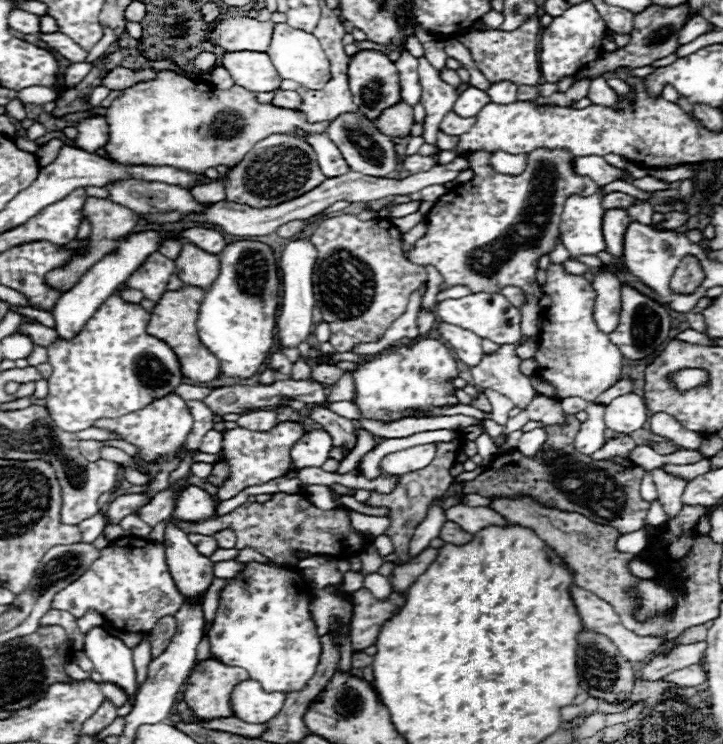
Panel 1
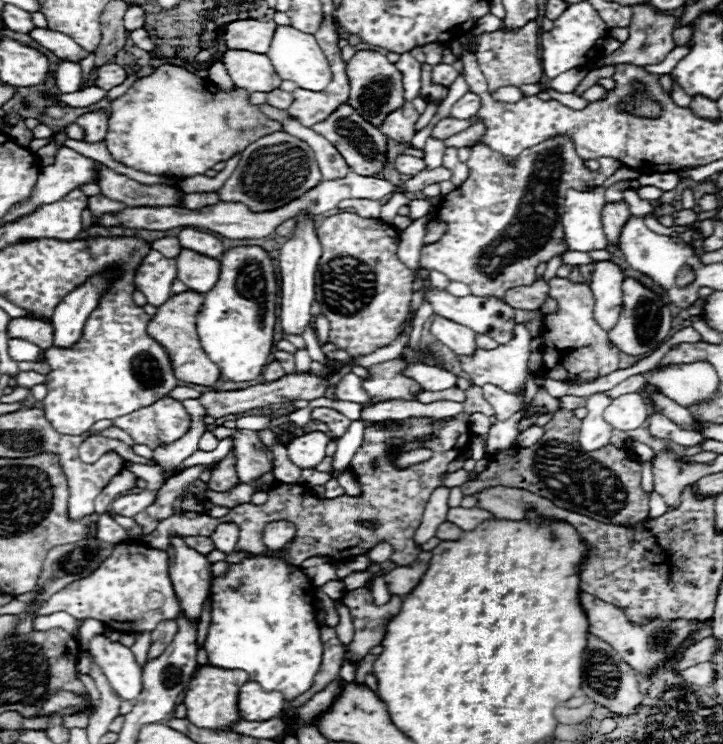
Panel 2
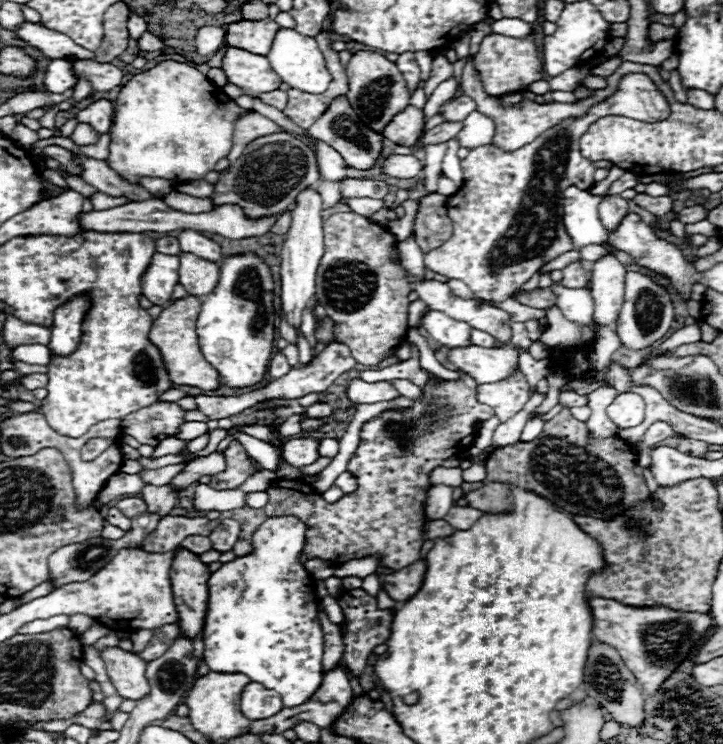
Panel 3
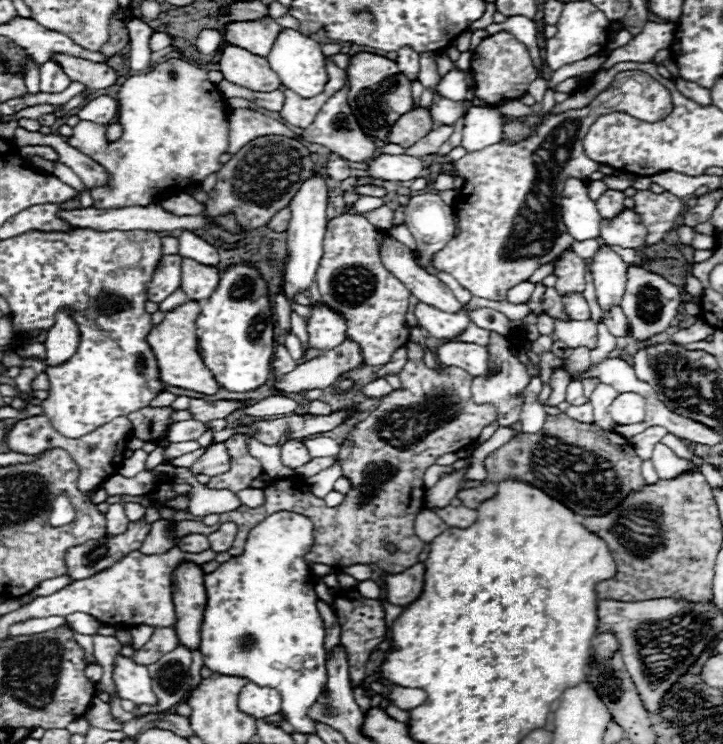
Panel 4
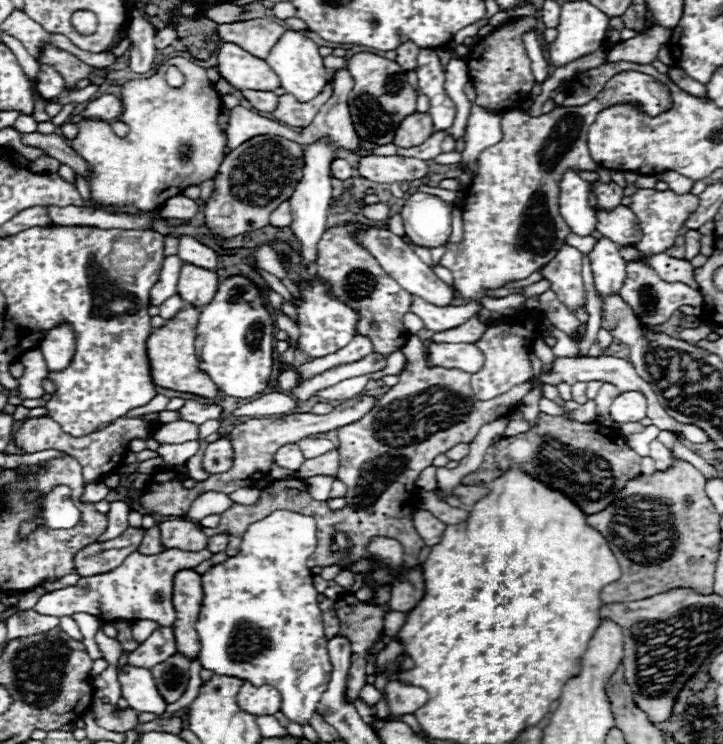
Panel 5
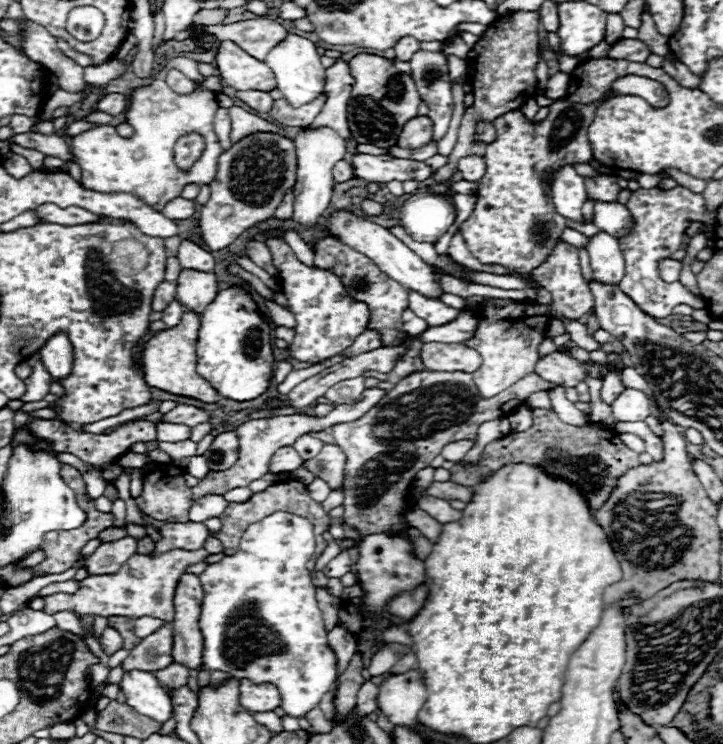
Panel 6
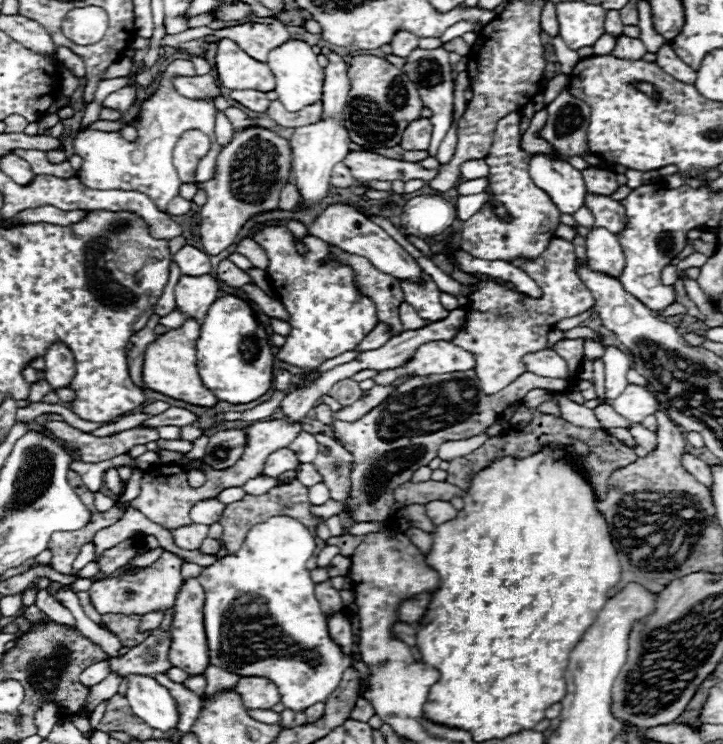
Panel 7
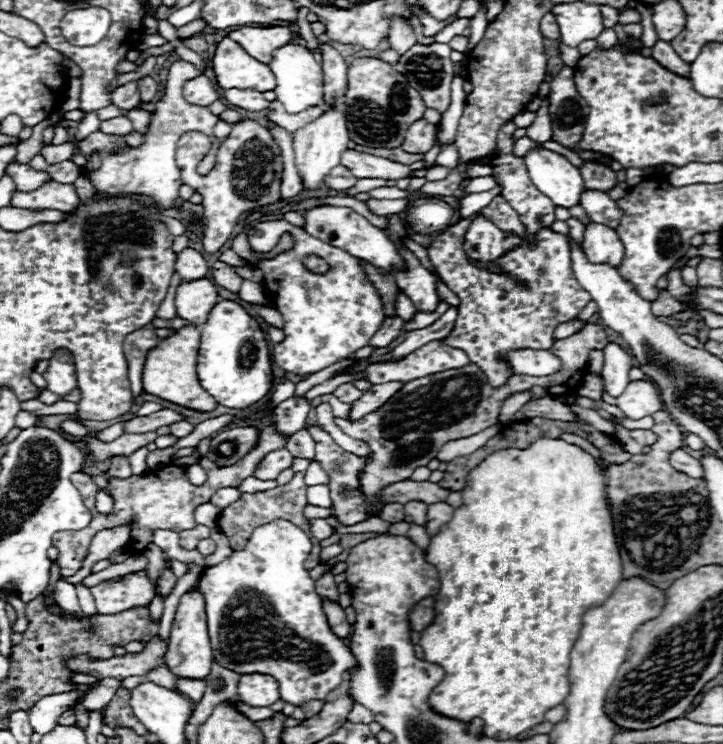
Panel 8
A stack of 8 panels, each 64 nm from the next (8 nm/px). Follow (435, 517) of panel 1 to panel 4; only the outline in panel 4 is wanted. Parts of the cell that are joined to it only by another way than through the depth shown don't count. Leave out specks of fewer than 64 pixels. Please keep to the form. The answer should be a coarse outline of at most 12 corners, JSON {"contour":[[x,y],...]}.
{"contour":[[446,474],[426,490],[426,508],[450,506],[462,474]]}

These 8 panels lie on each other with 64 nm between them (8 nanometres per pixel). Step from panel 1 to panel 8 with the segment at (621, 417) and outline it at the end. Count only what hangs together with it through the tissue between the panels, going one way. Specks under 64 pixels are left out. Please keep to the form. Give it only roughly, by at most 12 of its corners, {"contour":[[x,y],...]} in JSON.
{"contour":[[650,380],[630,382],[616,406],[638,420],[662,410]]}

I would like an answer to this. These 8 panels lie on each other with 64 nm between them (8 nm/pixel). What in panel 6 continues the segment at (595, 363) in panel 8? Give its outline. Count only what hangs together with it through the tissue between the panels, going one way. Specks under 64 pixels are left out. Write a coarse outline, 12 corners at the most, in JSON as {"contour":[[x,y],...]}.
{"contour":[[560,318],[566,324],[566,334],[586,352],[600,344],[586,334],[580,320]]}

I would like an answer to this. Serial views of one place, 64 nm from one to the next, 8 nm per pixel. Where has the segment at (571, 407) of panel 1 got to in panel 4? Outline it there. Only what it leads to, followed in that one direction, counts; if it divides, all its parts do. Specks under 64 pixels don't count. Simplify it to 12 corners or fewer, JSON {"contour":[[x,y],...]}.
{"contour":[[582,382],[568,384],[566,402],[572,406],[586,404]]}

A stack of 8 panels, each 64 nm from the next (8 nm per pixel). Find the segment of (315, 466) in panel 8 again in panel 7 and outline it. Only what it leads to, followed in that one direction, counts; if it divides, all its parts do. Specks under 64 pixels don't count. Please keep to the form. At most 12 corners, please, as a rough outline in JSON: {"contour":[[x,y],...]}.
{"contour":[[300,464],[296,478],[304,486],[314,486],[322,482],[322,476],[312,464]]}

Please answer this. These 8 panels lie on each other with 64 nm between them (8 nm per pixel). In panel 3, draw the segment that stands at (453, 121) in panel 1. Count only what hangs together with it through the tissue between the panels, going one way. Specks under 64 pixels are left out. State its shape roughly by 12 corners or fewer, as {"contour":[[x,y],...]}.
{"contour":[[442,122],[416,144],[448,142],[464,128],[464,122]]}

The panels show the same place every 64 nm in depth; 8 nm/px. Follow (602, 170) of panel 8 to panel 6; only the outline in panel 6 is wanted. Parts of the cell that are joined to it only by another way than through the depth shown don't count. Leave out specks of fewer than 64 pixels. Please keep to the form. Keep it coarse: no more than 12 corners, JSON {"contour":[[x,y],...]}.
{"contour":[[616,176],[586,178],[588,196],[598,202],[616,202],[622,190]]}

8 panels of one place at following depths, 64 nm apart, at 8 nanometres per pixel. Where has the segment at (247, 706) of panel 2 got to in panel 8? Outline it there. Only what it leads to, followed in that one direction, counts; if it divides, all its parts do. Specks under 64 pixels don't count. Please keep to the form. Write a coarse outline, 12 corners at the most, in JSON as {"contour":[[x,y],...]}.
{"contour":[[244,674],[238,700],[272,706],[280,700],[278,682],[266,674]]}

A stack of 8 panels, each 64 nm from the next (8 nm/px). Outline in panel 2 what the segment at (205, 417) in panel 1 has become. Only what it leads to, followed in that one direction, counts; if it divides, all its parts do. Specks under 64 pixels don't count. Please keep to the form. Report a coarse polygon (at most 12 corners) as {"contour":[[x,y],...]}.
{"contour":[[184,400],[192,414],[192,428],[154,452],[154,460],[168,474],[198,450],[206,432],[204,406],[198,400]]}

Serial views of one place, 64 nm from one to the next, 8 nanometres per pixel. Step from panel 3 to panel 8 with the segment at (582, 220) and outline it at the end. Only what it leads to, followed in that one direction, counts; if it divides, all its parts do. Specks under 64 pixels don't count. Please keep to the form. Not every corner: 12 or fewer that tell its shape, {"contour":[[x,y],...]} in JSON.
{"contour":[[524,156],[532,184],[556,206],[580,204],[584,180],[564,156]]}

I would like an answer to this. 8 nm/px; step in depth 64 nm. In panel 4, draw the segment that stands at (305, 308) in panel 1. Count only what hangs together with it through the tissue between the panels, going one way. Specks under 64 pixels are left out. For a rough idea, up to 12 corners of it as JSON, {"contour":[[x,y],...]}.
{"contour":[[302,184],[290,204],[284,296],[306,292],[322,258],[328,186]]}

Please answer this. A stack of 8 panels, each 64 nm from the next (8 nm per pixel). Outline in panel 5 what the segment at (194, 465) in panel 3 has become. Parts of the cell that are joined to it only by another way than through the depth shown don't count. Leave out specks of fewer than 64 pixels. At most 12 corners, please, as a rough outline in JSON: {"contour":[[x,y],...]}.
{"contour":[[228,436],[208,444],[202,468],[208,474],[232,468]]}

